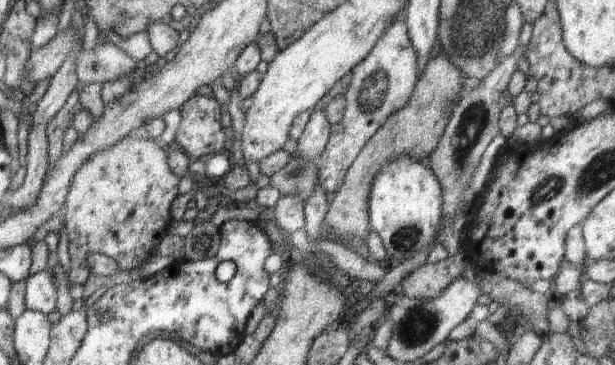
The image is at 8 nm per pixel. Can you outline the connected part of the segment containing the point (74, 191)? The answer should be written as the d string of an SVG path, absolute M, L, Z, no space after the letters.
M143 132L130 135L120 140L117 144L95 153L92 157L89 157L73 175L69 190L66 196L64 208L62 210L62 219L66 225L66 232L68 236L68 252L71 259L71 263L68 265L67 279L68 282L72 281L75 284L84 284L90 274L90 268L88 265L87 257L93 253L101 253L113 259L118 266L118 270L131 270L135 269L143 262L151 257L150 252L155 246L163 240L163 237L167 234L167 226L173 221L171 218L170 206L173 200L178 197L178 183L181 180L176 174L170 171L168 165L168 158L166 152L155 143L155 141L143 134Z

